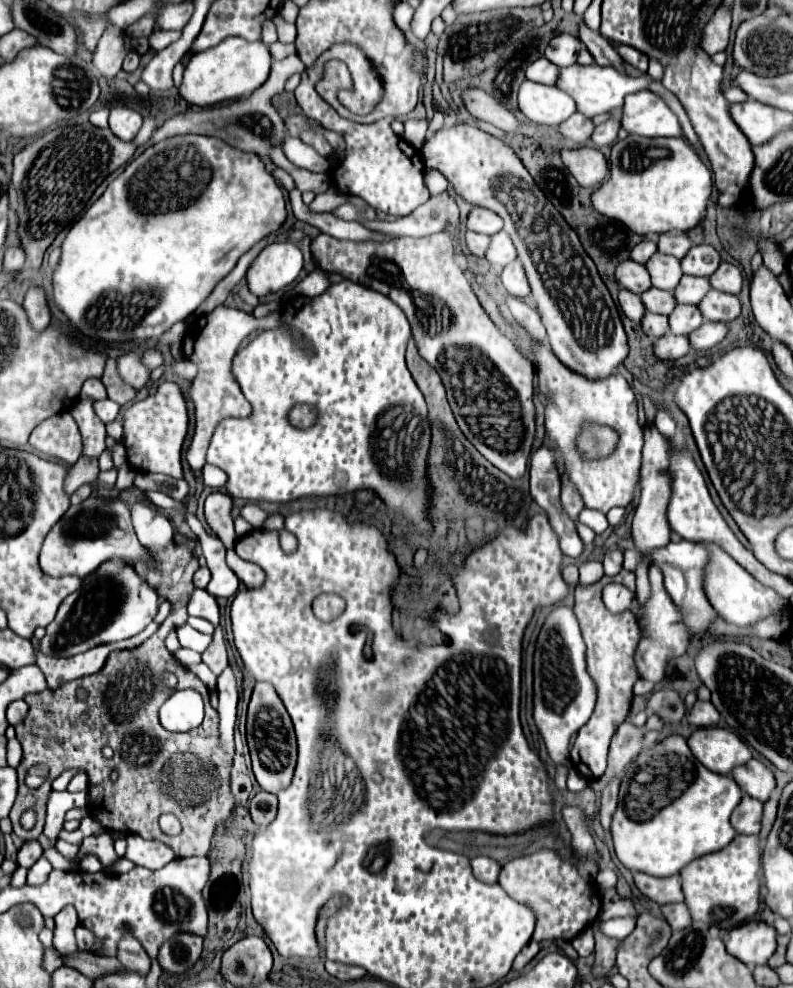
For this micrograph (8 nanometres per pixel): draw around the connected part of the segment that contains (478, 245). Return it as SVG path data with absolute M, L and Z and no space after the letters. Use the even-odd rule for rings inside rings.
M466 231L466 247L472 255L476 257L484 257L486 249L488 249L488 243L490 243L490 237L486 235L478 235L474 231Z

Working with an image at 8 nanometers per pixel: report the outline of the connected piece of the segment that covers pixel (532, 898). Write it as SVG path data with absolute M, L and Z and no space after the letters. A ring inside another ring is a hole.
M552 849L508 861L500 871L498 883L512 899L534 909L536 929L532 939L538 943L558 937L570 941L582 929L594 923L600 913L600 901L596 901L594 889L586 885L586 881L582 881L582 875L578 873L578 869L574 869L572 863L562 861Z

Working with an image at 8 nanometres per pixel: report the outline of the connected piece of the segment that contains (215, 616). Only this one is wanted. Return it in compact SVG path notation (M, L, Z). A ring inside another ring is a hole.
M194 589L192 597L190 597L190 603L188 603L188 613L194 615L194 617L208 619L214 625L220 623L218 601L206 589Z

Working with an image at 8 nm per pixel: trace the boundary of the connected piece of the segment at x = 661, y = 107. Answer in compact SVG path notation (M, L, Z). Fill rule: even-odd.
M638 91L626 97L622 107L622 127L628 133L644 137L678 137L682 135L678 117L652 91Z

